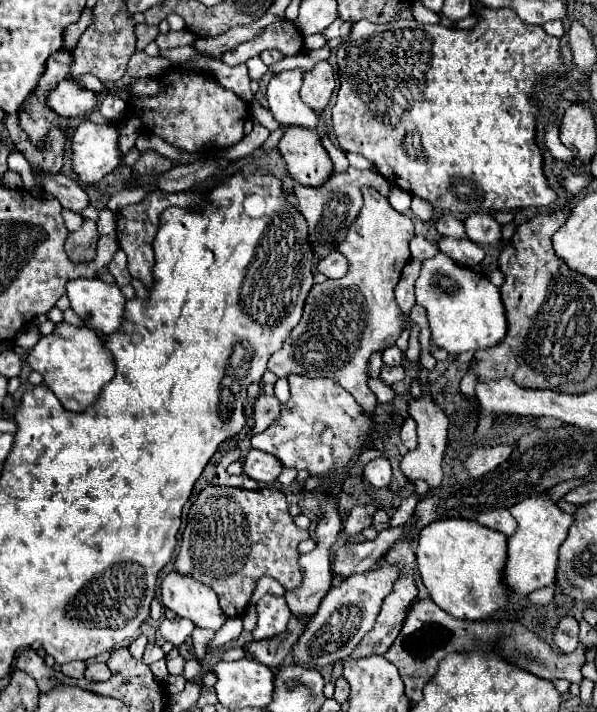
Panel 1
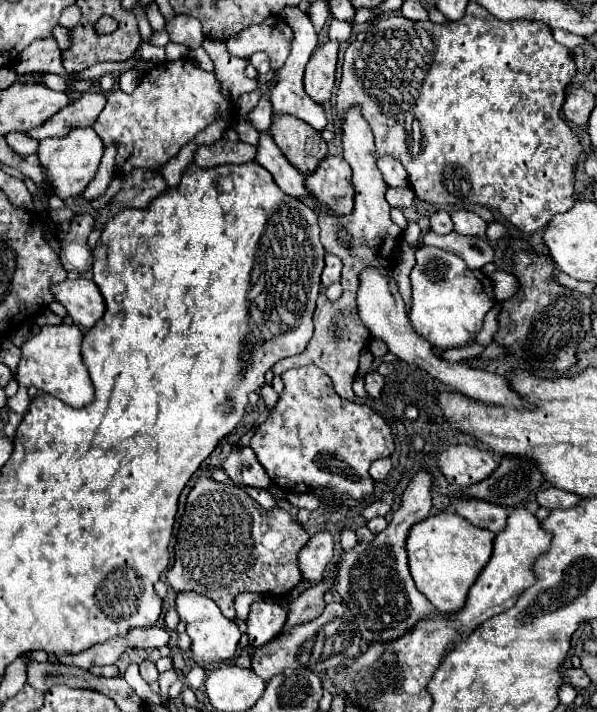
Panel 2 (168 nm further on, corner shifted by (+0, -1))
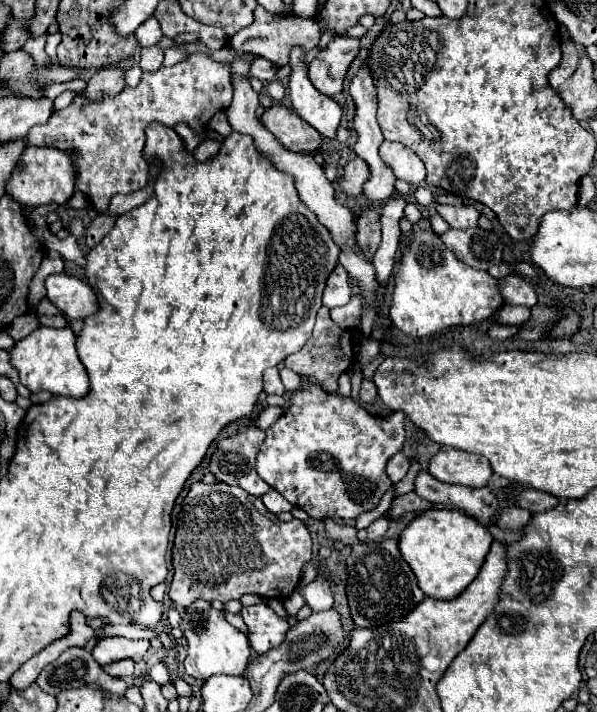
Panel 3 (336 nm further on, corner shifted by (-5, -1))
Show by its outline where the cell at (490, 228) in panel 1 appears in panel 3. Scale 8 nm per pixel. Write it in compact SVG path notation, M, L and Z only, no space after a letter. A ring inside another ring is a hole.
M436 205L436 211L438 215L448 221L450 227L454 229L468 229L468 227L476 227L478 225L478 217L480 213L470 207L470 205L464 205L464 207L454 207L454 205Z

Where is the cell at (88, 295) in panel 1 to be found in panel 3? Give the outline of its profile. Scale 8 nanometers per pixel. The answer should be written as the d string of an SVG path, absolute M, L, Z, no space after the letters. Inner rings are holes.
M66 273L50 275L44 281L46 297L70 319L84 319L96 311L96 295L92 295L92 289Z

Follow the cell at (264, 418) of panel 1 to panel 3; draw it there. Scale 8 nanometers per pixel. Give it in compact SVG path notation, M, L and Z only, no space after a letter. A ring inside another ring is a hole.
M276 367L264 371L264 391L268 395L284 395L286 393L286 389L284 389L284 385L280 381L280 373L278 373Z

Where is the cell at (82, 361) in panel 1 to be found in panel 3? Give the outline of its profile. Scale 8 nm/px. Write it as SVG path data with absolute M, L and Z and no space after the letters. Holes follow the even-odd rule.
M38 327L24 339L16 341L10 349L12 363L18 369L20 383L26 385L32 393L36 391L50 391L52 395L66 395L66 397L82 397L88 393L90 381L86 369L76 353L76 335L70 327L54 329L54 327Z

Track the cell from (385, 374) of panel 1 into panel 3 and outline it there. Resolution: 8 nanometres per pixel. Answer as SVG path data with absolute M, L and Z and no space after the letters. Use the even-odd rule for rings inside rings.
M362 381L360 387L360 403L372 403L376 399L376 387L372 381Z

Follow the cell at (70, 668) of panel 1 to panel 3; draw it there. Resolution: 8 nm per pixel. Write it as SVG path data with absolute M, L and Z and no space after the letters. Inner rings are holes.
M104 637L92 649L92 655L100 665L108 665L122 659L144 659L148 649L150 649L150 643L146 639Z

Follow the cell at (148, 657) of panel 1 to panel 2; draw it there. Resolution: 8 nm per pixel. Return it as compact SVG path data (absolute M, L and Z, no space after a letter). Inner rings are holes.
M143 659L141 665L139 665L139 669L141 669L141 677L143 677L147 683L157 681L159 671L157 671L157 667L155 667L155 661L151 661L151 659Z

